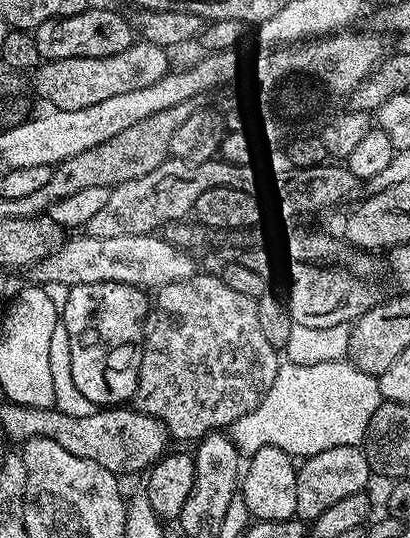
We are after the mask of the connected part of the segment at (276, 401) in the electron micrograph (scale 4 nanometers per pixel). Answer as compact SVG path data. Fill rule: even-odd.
M335 360L318 365L286 362L280 364L269 393L265 395L257 409L231 424L229 434L240 456L250 457L259 449L273 447L281 449L289 456L304 459L333 449L334 446L360 446L366 440L369 421L382 402L378 378L357 369L349 361Z

